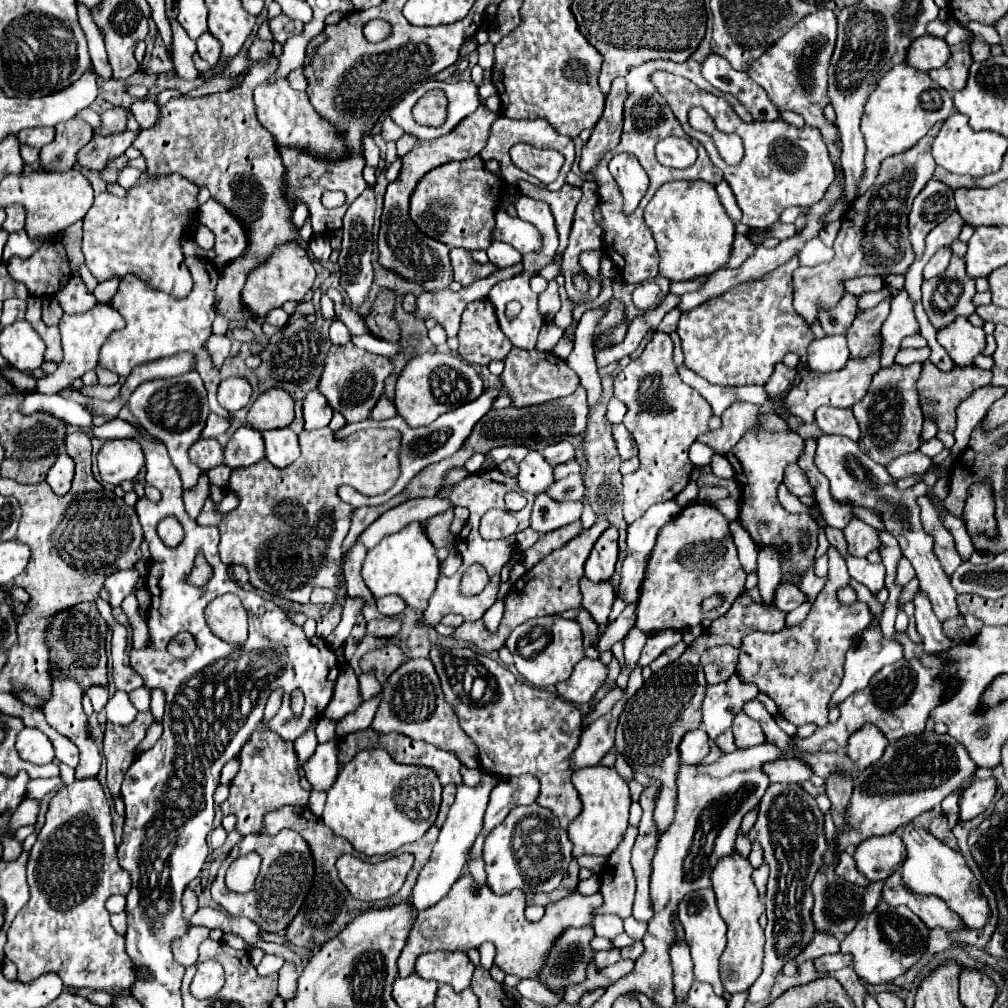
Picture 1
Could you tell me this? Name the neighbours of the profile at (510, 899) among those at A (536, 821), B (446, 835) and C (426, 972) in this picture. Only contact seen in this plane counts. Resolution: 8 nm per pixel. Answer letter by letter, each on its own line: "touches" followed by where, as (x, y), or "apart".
A: touches (503, 893)
B: touches (444, 896)
C: touches (436, 951)

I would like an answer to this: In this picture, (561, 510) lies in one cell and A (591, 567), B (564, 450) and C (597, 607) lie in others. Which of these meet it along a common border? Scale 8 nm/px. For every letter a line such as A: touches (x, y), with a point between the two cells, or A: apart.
A: apart
B: apart
C: apart

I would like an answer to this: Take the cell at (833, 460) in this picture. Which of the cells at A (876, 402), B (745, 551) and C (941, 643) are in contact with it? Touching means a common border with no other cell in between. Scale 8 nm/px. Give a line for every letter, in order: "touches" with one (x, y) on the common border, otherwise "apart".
A: touches (868, 455)
B: apart
C: touches (931, 605)

